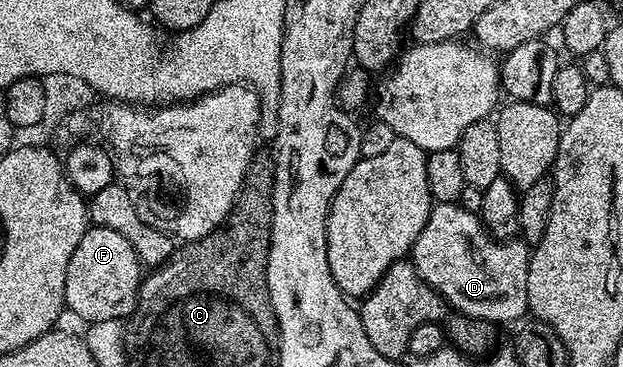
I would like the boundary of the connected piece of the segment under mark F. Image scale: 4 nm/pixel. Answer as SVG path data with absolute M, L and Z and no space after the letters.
M88 227L66 267L64 305L85 324L126 319L135 310L141 270L141 261L123 234L108 227Z

